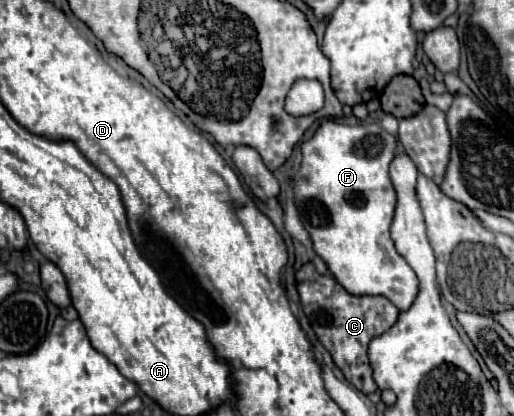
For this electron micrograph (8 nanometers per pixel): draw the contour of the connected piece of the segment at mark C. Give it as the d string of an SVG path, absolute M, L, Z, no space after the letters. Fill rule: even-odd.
M307 262L297 270L295 284L299 292L299 300L305 316L319 342L333 356L335 366L343 372L343 376L363 394L371 394L377 390L373 380L373 368L367 356L367 346L373 338L387 332L399 318L399 310L383 296L353 296L349 294L335 278L323 276L315 270L313 262Z

